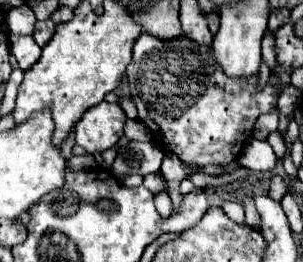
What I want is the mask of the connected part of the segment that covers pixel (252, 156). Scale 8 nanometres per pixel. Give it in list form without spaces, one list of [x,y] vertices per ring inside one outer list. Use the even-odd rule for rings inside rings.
[[[251,138],[243,150],[243,154],[237,158],[237,162],[247,168],[247,170],[257,170],[257,172],[265,172],[271,170],[277,162],[277,156],[273,152],[273,148],[267,144],[267,140],[257,140]]]

